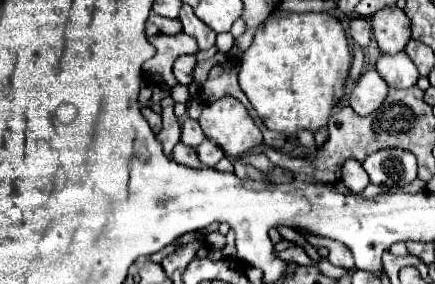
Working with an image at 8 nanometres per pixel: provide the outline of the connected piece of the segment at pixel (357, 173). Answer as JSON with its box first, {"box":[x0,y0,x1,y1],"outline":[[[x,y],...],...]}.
{"box":[341,159,369,193],"outline":[[[349,159],[343,165],[343,177],[341,181],[353,191],[353,193],[361,193],[367,185],[369,185],[369,175],[365,175],[365,169],[361,167],[359,161]]]}

